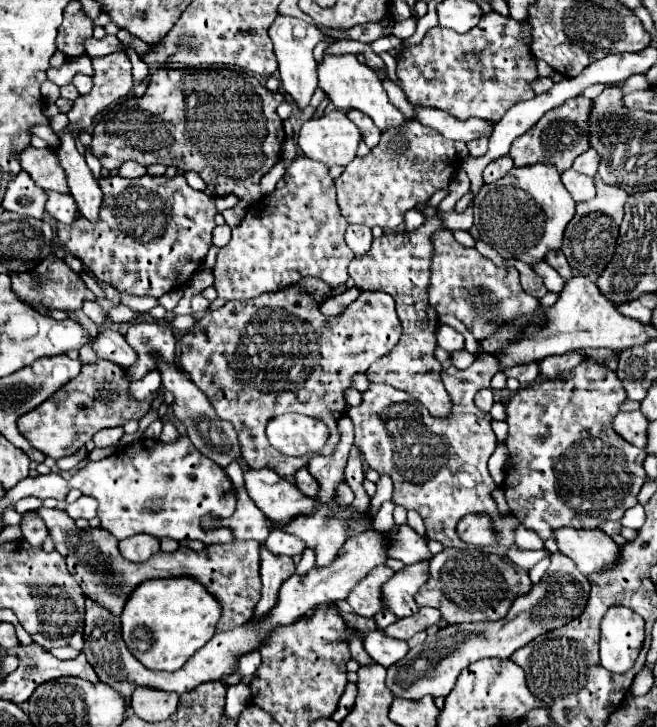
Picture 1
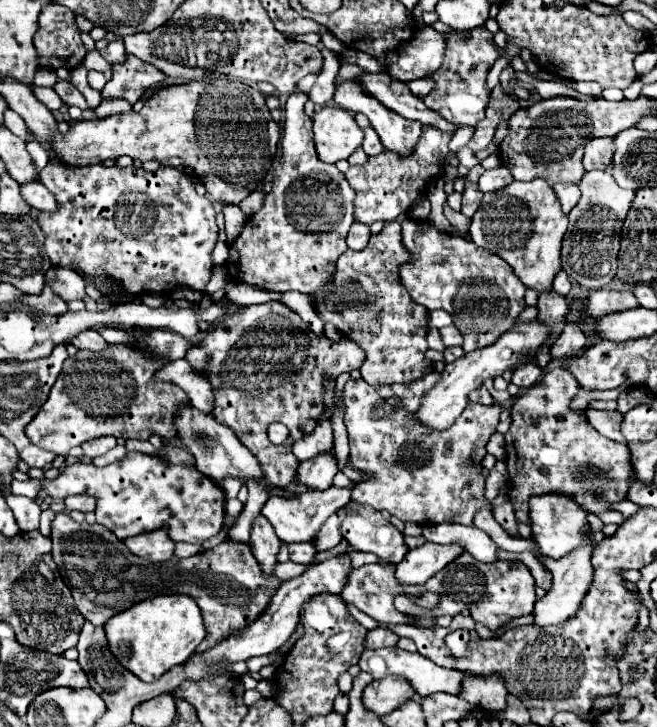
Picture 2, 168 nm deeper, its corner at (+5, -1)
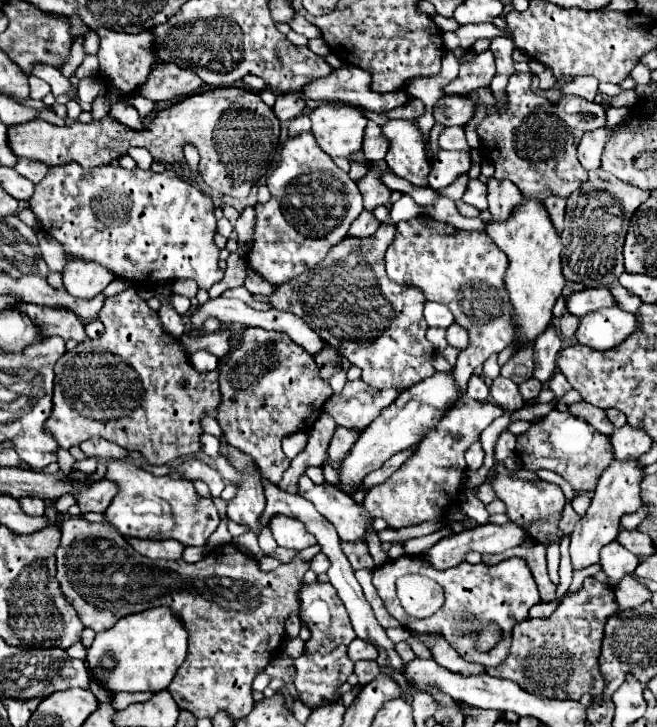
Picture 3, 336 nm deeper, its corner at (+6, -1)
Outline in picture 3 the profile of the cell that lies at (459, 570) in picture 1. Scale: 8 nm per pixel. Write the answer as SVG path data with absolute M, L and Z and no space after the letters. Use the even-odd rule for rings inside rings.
M400 556L396 560L388 560L386 564L382 566L376 566L374 568L374 578L372 578L372 584L376 586L378 590L378 596L382 598L386 610L390 612L390 616L394 616L402 628L410 630L410 632L416 632L416 634L440 634L444 636L444 640L468 662L474 662L474 664L482 664L482 666L498 666L502 664L502 660L510 654L510 636L512 636L512 628L514 624L522 622L528 618L528 610L540 602L540 596L538 596L538 588L534 584L534 578L530 574L530 568L526 566L526 562L522 558L508 558L508 560L502 560L500 564L494 564L494 566L486 566L486 564L468 564L468 562L462 562L454 568L446 568L446 570L436 570L436 568L430 568L430 564L422 564L422 560L418 560L418 556ZM404 574L422 574L422 576L428 576L432 580L436 580L442 588L444 588L444 596L446 596L446 602L444 606L428 616L428 618L414 618L414 616L408 616L404 612L404 608L400 606L398 602L398 596L396 596L396 580ZM466 614L474 614L478 618L478 624L468 624L466 620ZM490 622L496 622L502 632L504 632L504 638L502 638L502 644L498 644L492 652L486 652L486 654L478 654L472 650L472 644L468 644L468 638L464 638L460 634L460 630L468 630L468 626L472 628L482 628Z

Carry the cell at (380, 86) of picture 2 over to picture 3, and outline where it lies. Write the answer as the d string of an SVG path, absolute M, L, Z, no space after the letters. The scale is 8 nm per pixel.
M344 64L338 70L330 72L314 84L306 84L302 94L310 100L328 100L328 102L346 102L370 112L388 112L404 104L404 92L376 94L370 90L370 74L362 68Z

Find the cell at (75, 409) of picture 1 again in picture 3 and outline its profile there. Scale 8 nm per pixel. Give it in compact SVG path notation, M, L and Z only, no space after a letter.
M134 286L108 298L98 318L104 324L104 334L96 340L84 340L54 364L54 410L46 428L54 434L56 442L68 450L92 436L100 436L128 452L140 452L148 464L156 466L196 454L200 450L200 436L204 434L200 420L206 414L212 418L218 416L218 370L208 374L198 372L190 364L190 356L182 348L182 342L162 328L158 312L148 308Z

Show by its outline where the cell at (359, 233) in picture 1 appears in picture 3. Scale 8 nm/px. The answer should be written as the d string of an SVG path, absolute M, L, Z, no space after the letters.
M362 212L356 220L354 220L354 224L350 224L350 236L356 236L356 238L366 238L366 236L370 236L370 234L374 234L376 230L378 230L378 226L380 226L380 222L376 220L376 216L372 214L372 212Z

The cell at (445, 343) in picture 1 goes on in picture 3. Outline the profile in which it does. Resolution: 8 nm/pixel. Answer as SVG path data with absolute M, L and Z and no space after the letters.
M456 322L452 324L452 326L448 326L448 344L450 346L456 346L456 348L466 348L466 344L468 344L468 332L466 332L466 328L462 328L462 326L458 326Z

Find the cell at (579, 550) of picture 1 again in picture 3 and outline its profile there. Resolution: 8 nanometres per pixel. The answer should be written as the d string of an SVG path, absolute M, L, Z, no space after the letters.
M494 474L492 480L492 490L496 494L498 500L502 500L506 504L506 516L516 522L516 524L528 524L528 530L532 534L532 538L536 542L542 542L546 546L558 542L558 522L562 518L562 508L566 504L566 498L560 490L560 486L544 482L544 480L536 480L536 482L528 482L528 480L520 480L520 478L512 478L508 474Z

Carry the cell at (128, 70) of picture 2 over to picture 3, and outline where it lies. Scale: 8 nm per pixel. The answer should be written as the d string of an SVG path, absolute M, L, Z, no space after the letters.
M156 64L146 84L138 88L138 94L154 102L162 102L178 96L192 96L202 86L204 82L190 70L178 68L176 64Z

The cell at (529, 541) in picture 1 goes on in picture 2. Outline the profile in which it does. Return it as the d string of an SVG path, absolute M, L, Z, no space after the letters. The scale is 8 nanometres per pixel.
M499 494L495 500L493 500L493 516L495 520L501 524L501 528L513 536L519 536L519 530L517 530L517 518L515 518L515 512L513 512L513 506L511 506L511 500L507 500L505 494Z

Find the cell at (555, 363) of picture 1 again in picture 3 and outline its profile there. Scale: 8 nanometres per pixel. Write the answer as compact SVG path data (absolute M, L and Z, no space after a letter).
M566 312L566 314L560 318L560 334L562 334L564 338L574 338L578 324L580 324L580 318Z

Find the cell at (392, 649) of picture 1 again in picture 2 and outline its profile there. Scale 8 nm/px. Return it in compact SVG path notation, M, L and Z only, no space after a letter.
M391 646L391 648L379 648L379 650L365 650L359 658L359 666L361 670L369 672L373 678L383 678L389 674L399 674L405 676L409 682L415 684L415 690L421 696L429 696L435 692L447 692L447 694L457 694L461 690L461 682L465 680L465 672L459 670L449 670L443 666L437 666L435 662L431 662L429 658L421 656L419 652L405 652L399 646Z

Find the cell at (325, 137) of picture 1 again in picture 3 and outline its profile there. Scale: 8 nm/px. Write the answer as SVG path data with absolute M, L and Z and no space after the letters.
M324 102L310 112L312 134L330 158L346 158L362 148L366 116L352 104Z

